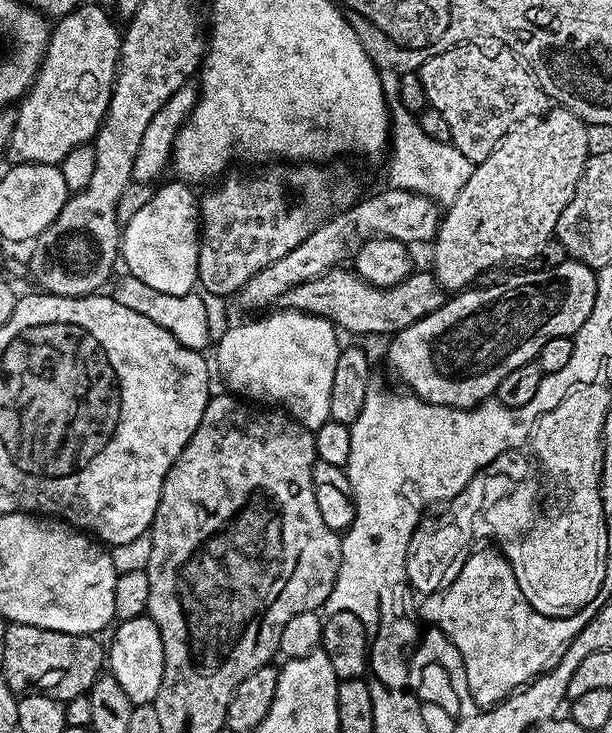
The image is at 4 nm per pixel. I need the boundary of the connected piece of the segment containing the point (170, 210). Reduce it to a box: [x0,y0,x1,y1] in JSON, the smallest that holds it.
[122,182,200,294]

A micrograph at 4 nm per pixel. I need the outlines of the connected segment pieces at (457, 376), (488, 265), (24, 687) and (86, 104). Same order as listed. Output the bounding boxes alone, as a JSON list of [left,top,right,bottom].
[[387,258,596,409],[430,106,590,294],[2,623,106,702],[7,3,122,165]]

